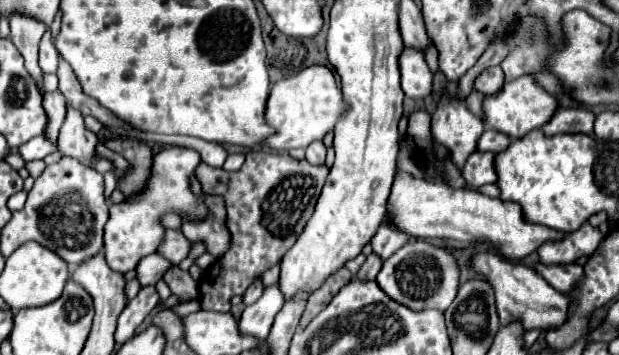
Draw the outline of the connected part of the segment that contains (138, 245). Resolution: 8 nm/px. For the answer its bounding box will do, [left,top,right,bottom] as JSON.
[104,148,206,272]

